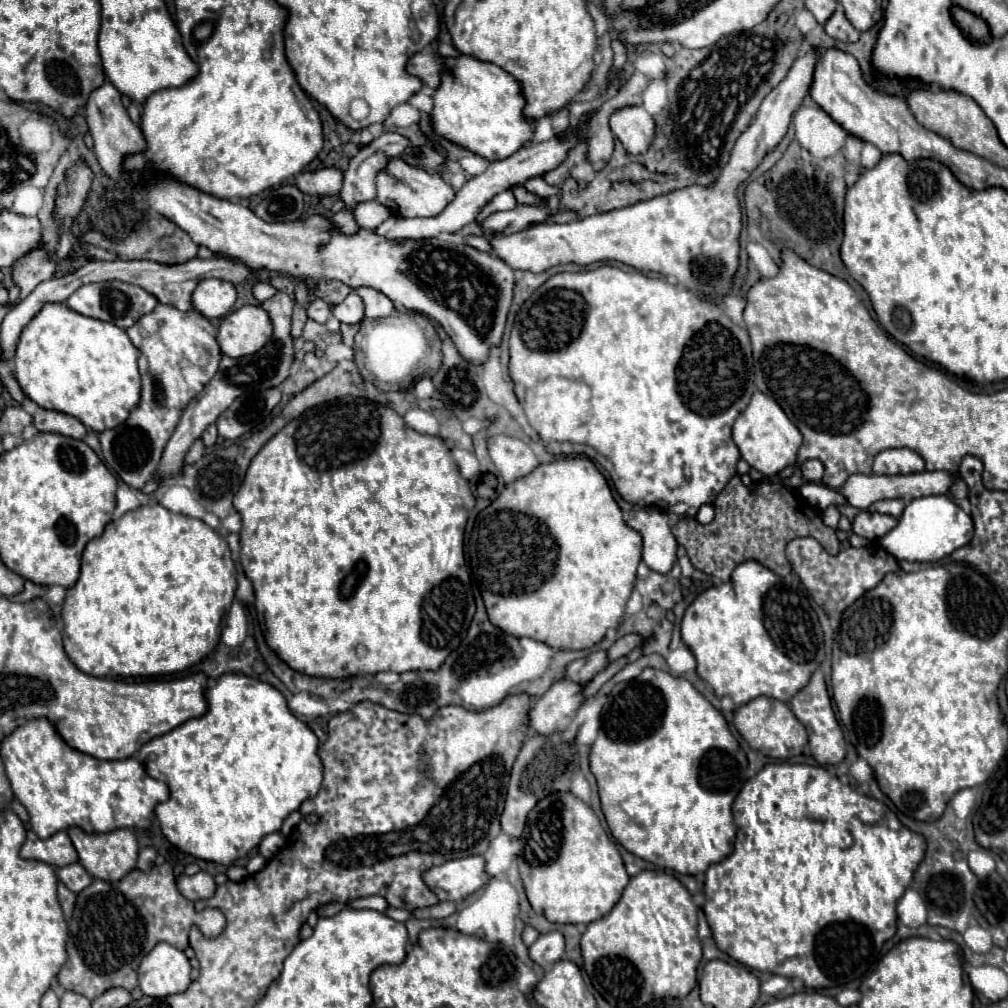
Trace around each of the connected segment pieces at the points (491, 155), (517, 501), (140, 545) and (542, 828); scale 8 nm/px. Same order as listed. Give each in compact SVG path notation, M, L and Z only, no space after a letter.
M463 54L451 62L449 72L441 74L441 84L433 94L433 132L491 162L517 152L533 136L531 124L521 114L525 100L519 82L499 66L473 56Z
M567 458L567 460L555 460L549 464L537 466L531 474L511 482L505 486L505 490L477 516L477 546L469 550L469 564L473 574L481 574L481 594L485 600L487 614L495 626L499 626L507 634L515 634L517 638L533 638L539 642L545 642L553 648L561 650L583 650L591 648L597 642L601 642L609 628L617 628L617 624L623 618L625 604L635 588L635 572L641 562L641 534L633 528L629 528L621 516L621 508L615 502L611 488L605 480L605 476L597 470L597 466L589 458Z
M165 480L160 483L153 494L149 495L131 488L141 506L137 510L123 514L119 520L109 522L105 526L105 532L99 538L93 538L85 546L85 552L83 552L83 558L81 558L81 576L75 582L75 586L71 586L67 590L67 598L65 598L62 606L64 650L69 656L69 660L79 670L83 670L85 674L91 674L91 676L97 676L97 678L117 678L117 676L153 676L153 674L183 672L185 668L201 662L203 656L209 656L215 650L215 646L219 644L223 618L225 618L225 614L227 614L227 610L229 610L229 606L235 598L235 590L237 590L237 568L235 568L235 562L231 558L231 550L229 550L227 542L213 528L209 528L205 522L201 522L197 518L183 516L183 514L175 514L175 512L167 510L165 506L161 506L161 500L167 490L164 483Z
M553 792L537 802L521 836L517 864L533 910L559 924L589 924L605 916L629 882L621 854L597 814L571 792Z

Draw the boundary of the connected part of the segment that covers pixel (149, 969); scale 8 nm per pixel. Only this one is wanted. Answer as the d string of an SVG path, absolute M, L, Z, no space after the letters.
M159 942L139 966L139 986L145 996L165 998L185 992L191 982L191 964L183 950Z

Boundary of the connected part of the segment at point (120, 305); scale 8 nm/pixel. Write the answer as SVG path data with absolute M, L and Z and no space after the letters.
M111 280L111 282L93 282L93 284L87 284L87 286L81 286L79 290L75 290L75 294L71 294L71 298L67 298L65 304L71 310L75 310L83 316L105 320L105 322L111 322L119 328L129 328L141 316L151 314L155 310L155 306L159 304L159 300L153 294L147 294L143 288L139 288L135 284Z

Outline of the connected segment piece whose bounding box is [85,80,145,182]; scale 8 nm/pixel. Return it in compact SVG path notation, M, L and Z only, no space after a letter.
M105 80L99 88L95 88L85 104L85 120L87 120L87 126L89 126L89 132L93 136L93 152L101 164L101 168L111 176L115 178L117 182L123 180L121 176L121 162L123 162L123 156L131 154L131 152L139 152L145 148L145 140L143 140L143 134L139 130L137 124L131 122L131 118L127 116L127 110L125 106L121 104L121 94L119 90L109 82Z

